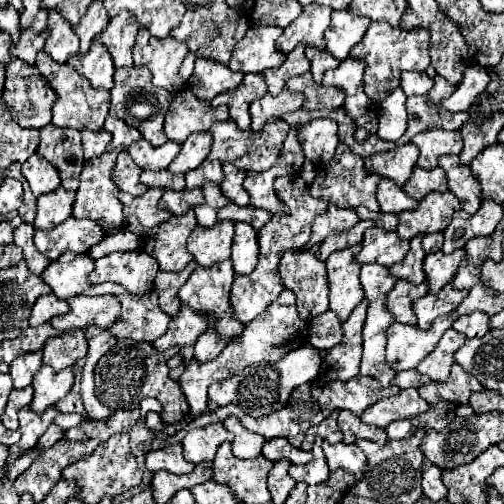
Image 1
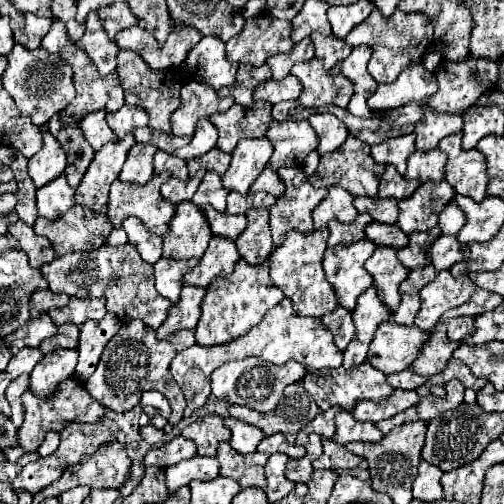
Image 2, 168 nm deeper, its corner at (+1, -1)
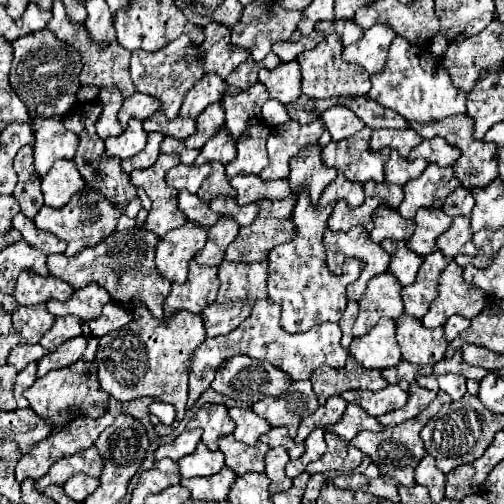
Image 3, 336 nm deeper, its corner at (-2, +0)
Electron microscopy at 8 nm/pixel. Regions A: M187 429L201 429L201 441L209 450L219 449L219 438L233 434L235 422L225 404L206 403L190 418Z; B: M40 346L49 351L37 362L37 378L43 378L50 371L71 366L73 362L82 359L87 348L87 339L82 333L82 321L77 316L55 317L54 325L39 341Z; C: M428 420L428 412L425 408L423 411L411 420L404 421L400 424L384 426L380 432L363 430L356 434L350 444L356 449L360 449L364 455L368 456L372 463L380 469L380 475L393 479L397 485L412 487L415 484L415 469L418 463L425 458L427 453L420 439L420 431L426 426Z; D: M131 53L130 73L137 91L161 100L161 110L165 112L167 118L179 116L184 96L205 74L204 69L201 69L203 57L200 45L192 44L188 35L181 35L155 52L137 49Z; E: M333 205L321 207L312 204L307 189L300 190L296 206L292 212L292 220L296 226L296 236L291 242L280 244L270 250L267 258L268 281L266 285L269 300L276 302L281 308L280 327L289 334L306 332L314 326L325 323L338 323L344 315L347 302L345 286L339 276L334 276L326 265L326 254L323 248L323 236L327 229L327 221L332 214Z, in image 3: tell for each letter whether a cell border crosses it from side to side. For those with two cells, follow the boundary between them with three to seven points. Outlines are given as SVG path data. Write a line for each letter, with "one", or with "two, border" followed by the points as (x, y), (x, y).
A: one
B: two, border (82, 333), (70, 337), (49, 352)
C: one
D: one
E: one

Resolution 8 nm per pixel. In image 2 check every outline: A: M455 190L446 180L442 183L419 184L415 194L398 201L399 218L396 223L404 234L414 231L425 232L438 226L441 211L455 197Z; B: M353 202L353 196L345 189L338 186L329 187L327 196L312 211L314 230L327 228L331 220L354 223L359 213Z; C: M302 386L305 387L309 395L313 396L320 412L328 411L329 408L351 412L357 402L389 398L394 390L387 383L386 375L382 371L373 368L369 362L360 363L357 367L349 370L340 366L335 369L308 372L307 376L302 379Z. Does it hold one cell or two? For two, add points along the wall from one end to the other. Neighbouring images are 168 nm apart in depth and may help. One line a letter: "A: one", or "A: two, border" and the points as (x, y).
A: one
B: one
C: one

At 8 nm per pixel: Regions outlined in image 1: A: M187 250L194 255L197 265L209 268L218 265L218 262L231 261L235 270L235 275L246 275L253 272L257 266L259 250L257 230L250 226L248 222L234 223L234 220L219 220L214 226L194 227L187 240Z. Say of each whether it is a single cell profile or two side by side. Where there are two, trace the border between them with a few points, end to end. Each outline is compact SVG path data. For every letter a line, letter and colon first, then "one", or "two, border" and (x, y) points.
A: two, border (235, 223), (231, 241), (229, 259)

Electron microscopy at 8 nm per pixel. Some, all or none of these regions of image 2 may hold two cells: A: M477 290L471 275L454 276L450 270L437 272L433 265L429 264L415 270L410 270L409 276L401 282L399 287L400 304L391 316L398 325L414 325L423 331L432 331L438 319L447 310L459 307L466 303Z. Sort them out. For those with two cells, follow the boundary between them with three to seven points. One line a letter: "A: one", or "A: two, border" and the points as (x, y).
A: two, border (438, 272), (419, 292), (419, 308), (414, 316), (414, 323)

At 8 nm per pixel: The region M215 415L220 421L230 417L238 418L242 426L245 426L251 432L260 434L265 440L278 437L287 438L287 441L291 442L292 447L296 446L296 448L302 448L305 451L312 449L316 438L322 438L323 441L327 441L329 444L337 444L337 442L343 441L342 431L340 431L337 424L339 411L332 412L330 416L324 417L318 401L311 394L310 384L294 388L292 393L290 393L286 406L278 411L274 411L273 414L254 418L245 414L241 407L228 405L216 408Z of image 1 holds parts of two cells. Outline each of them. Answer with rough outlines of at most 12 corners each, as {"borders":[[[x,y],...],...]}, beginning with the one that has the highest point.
{"borders":[[[310,384],[294,388],[286,406],[254,418],[241,407],[216,408],[265,440],[300,448],[308,428],[325,419]],[[339,411],[308,428],[300,448],[311,450],[316,438],[329,444],[343,441]]]}

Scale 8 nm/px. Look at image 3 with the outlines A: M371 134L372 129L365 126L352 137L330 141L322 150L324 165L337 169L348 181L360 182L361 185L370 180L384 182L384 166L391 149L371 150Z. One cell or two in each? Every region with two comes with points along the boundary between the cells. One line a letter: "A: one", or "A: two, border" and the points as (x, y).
A: one

